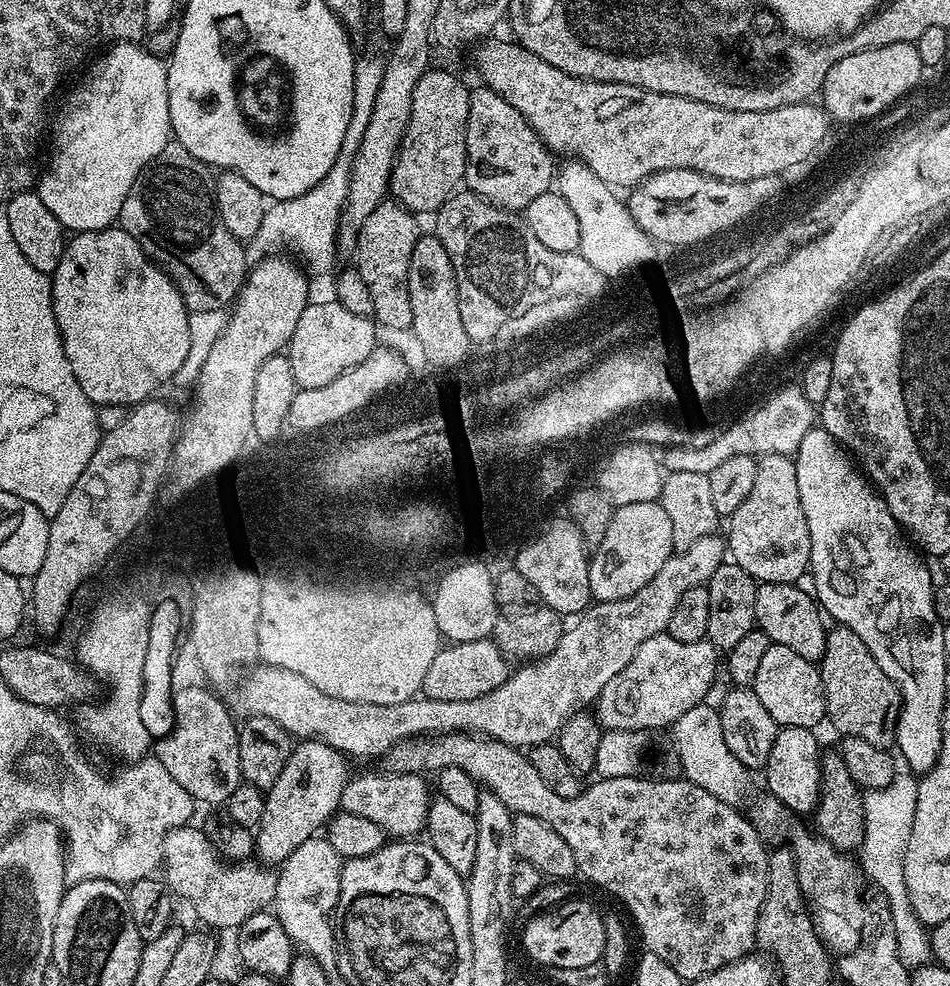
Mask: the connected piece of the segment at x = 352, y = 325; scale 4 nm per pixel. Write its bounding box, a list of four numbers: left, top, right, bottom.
[286,302,377,389]

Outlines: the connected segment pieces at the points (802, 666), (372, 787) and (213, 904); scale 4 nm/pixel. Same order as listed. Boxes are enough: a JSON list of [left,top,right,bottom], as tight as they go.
[[750,643,825,730],[340,774,428,838],[162,826,276,929]]

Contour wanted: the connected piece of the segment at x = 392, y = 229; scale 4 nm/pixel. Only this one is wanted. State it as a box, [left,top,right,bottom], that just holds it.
[358,198,422,330]

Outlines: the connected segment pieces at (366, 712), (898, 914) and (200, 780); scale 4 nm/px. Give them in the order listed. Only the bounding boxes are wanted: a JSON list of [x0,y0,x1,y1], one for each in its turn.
[[236,534,726,757],[859,772,930,970],[154,687,242,805]]

